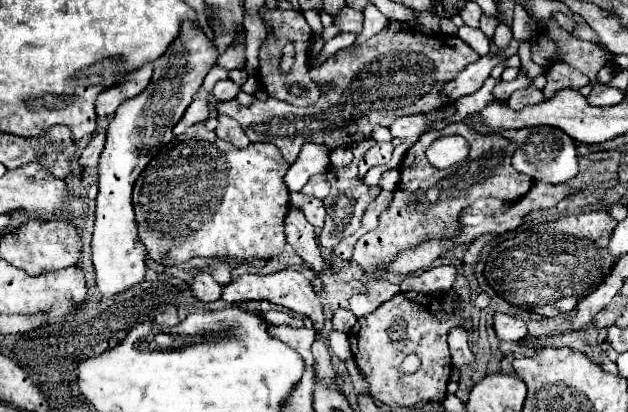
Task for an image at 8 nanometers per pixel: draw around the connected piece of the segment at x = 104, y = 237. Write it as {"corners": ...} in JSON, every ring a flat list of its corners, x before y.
{"corners":[[184,21,180,35,172,47,154,63,152,83,148,91,136,95,136,99,124,101,114,119,108,125,106,147,98,165,98,197,96,197,96,223,92,237,92,263,96,275,96,287,104,297,114,297,138,283,146,273,146,247,138,239,138,227,132,209,132,187,142,169,158,153,158,149,174,139,172,127,180,121,186,107,192,103,210,67,216,63,218,53,212,41,200,27]]}

